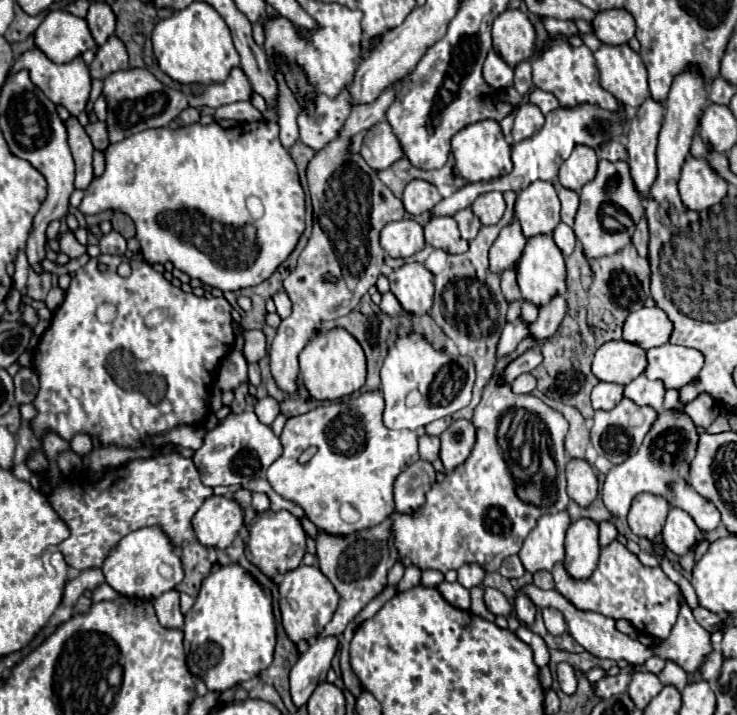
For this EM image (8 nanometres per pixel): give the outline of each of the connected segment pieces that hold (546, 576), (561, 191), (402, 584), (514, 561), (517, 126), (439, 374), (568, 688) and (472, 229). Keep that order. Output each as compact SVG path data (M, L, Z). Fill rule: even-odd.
M536 572L532 574L532 582L534 586L542 588L542 590L552 590L554 588L554 578L550 572Z
M564 186L558 188L558 198L562 202L562 222L566 222L568 226L574 224L574 216L576 216L576 210L578 210L578 194L574 190L568 190Z
M408 566L406 572L404 572L404 576L402 576L402 580L398 582L398 590L404 592L404 590L410 590L410 588L418 586L420 584L420 576L422 576L422 570L420 568Z
M508 556L508 558L502 562L502 566L498 568L498 572L500 572L504 578L522 578L526 570L524 570L524 566L522 566L522 562L520 562L518 556Z
M524 104L524 106L520 106L520 110L518 110L516 118L514 118L512 138L514 138L514 142L530 138L542 126L544 126L544 114L540 112L540 108L534 106L534 104Z
M412 334L396 340L396 344L390 348L380 370L380 378L382 378L382 394L386 400L384 424L388 428L416 430L464 408L472 398L476 372L470 358L448 356L442 350L434 350L426 342L426 338ZM412 390L418 390L422 394L422 400L414 406L406 406L406 396Z
M566 662L558 664L558 682L560 682L560 690L562 690L564 694L572 696L572 694L576 692L576 686L578 686L578 682L576 682L574 668L572 668L570 664L566 664Z
M466 208L466 210L460 210L456 216L454 216L454 220L458 222L458 230L460 230L460 236L464 238L464 240L472 240L476 234L478 234L478 230L480 230L480 220L474 216L474 212L470 210L470 208Z

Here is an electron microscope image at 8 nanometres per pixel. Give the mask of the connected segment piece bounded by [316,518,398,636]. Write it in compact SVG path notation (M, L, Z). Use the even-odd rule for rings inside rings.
M386 518L378 526L364 528L346 536L334 536L324 530L318 530L316 536L316 556L322 574L332 582L336 592L340 594L338 610L334 612L332 620L324 628L320 636L340 636L348 622L374 598L386 588L388 570L398 560L398 550L394 546L392 534L392 518Z

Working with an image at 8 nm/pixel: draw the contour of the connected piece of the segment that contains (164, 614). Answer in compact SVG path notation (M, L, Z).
M168 590L162 596L154 600L154 608L158 614L158 620L166 628L182 628L184 626L184 616L180 612L180 592L178 590Z

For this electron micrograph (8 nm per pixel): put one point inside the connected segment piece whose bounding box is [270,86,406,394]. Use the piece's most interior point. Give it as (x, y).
(350, 209)

